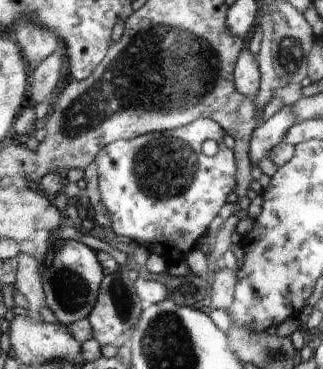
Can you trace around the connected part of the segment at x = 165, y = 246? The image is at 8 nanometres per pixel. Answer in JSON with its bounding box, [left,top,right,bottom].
[95,118,238,266]

